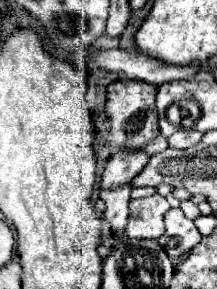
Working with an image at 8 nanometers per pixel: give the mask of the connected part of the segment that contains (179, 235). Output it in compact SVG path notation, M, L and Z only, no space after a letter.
M172 208L164 216L166 232L158 238L160 246L166 250L170 260L178 260L178 256L190 252L200 242L200 232L192 220L188 220L180 208Z

